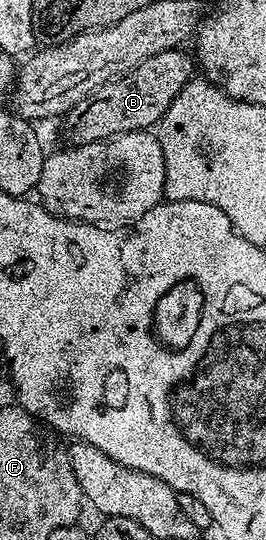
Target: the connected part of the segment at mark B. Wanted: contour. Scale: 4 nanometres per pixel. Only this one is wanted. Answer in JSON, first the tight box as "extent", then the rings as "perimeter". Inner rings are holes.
{"extent":[62,48,196,146],"perimeter":[[[185,48],[160,51],[160,55],[152,55],[152,59],[144,59],[129,73],[104,83],[96,91],[92,91],[76,107],[64,114],[62,137],[67,146],[96,143],[100,139],[108,139],[112,135],[131,133],[132,131],[150,131],[162,120],[168,107],[178,97],[186,84],[195,76],[196,61],[186,54]]]}

